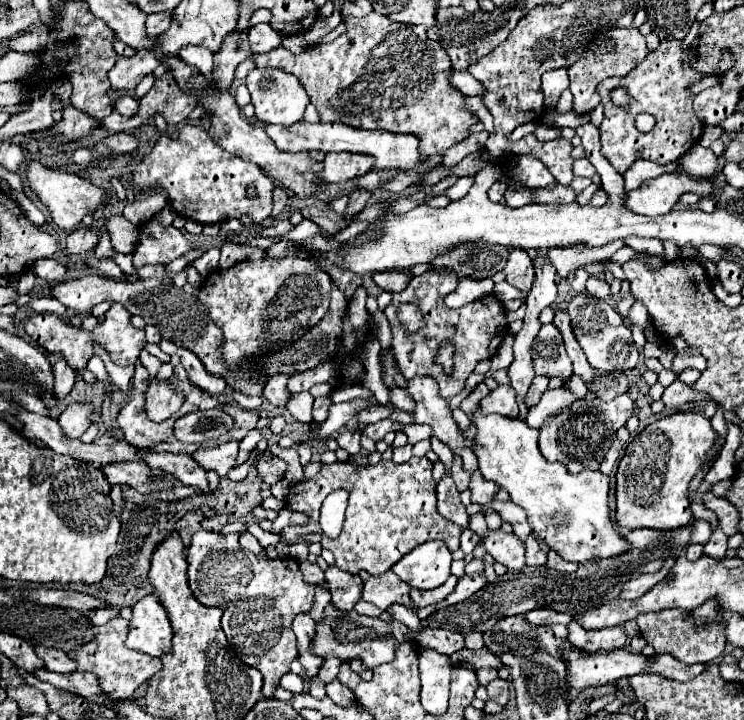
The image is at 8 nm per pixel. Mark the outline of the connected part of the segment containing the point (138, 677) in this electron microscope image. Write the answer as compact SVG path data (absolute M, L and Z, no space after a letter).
M117 617L117 619L109 621L109 623L103 625L103 627L95 627L97 637L95 637L91 643L87 643L87 645L83 645L83 647L79 647L79 649L75 649L75 651L69 653L69 657L71 657L73 661L77 661L77 665L79 665L77 669L79 669L79 671L95 673L95 675L99 677L101 689L103 689L109 697L121 699L121 701L131 699L131 695L163 667L163 665L161 665L161 659L149 657L149 655L145 655L145 653L127 649L127 645L125 645L127 625L129 625L129 623L127 623L125 619Z

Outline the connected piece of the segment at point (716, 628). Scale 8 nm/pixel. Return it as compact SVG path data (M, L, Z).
M681 609L671 611L651 611L637 617L637 625L641 631L641 637L655 647L657 653L669 653L675 655L679 661L689 663L709 663L721 657L727 645L725 624L723 621L709 623L705 627L691 625L691 615Z

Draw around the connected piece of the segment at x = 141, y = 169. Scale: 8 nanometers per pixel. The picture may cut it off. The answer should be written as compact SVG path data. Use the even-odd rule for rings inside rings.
M183 125L179 139L169 139L163 135L153 147L151 155L137 165L133 183L137 183L141 189L163 189L169 195L169 205L175 213L201 225L223 223L233 217L239 219L241 215L249 215L253 221L261 223L273 209L273 183L263 169L235 157L233 153L227 153L207 135L203 127L197 125ZM251 185L257 189L255 199L247 199L247 189Z

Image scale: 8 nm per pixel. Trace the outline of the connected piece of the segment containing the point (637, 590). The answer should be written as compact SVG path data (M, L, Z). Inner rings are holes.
M669 557L657 573L653 573L653 575L639 575L637 579L627 581L627 583L623 585L621 599L637 599L637 597L645 595L645 593L655 585L655 583L659 583L659 581L669 573L669 569L673 567L673 563L675 563L675 559Z

